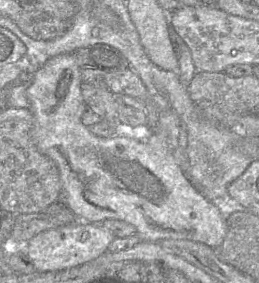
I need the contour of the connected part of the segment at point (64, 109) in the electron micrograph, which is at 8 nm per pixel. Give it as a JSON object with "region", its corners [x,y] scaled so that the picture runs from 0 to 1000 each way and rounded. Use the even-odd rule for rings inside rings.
{"region":[[[286,187],[193,205],[135,258],[100,339],[127,403],[120,491],[147,534],[216,580],[236,636],[228,703],[270,735],[309,784],[390,792],[409,777],[467,777],[514,795],[544,852],[618,855],[637,845],[730,848],[842,873],[876,827],[869,749],[761,675],[683,580],[622,470],[591,470],[564,498],[463,477],[390,488],[355,473],[313,431],[313,269]]]}

